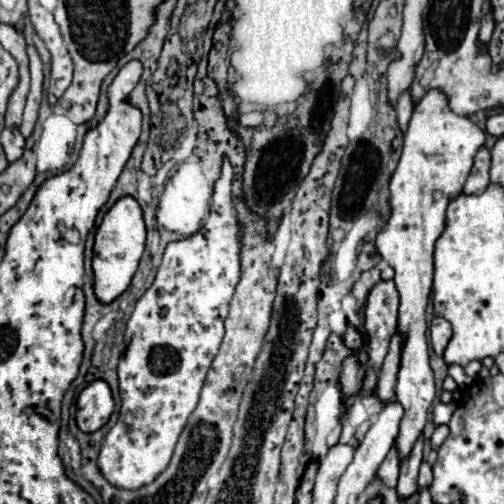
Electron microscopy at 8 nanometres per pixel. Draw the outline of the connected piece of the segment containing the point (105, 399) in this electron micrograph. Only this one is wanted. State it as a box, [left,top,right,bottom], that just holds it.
[77,381,115,433]

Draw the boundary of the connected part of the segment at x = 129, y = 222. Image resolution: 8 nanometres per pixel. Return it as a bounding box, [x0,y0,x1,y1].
[93,197,145,303]

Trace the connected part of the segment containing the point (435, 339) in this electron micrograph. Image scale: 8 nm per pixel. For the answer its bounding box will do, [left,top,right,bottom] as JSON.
[429,317,451,357]

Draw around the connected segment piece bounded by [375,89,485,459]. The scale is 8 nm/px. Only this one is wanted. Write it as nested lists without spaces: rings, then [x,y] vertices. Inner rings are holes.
[[[429,89],[425,93],[425,97],[421,97],[421,101],[415,105],[407,133],[405,133],[405,143],[403,143],[403,153],[399,159],[399,165],[391,177],[389,183],[389,191],[391,191],[391,217],[387,219],[385,229],[377,235],[377,251],[383,257],[383,261],[387,261],[393,269],[395,269],[395,285],[397,291],[401,295],[401,305],[399,305],[399,335],[403,337],[403,345],[401,345],[401,365],[399,365],[399,373],[397,373],[397,383],[395,383],[395,397],[397,401],[405,407],[405,417],[401,421],[401,429],[397,435],[395,445],[399,447],[399,457],[403,459],[405,455],[409,455],[409,451],[413,449],[417,437],[423,433],[425,427],[425,417],[427,417],[427,409],[433,403],[435,397],[435,381],[433,381],[433,371],[429,365],[429,347],[427,347],[427,321],[425,321],[425,309],[429,303],[429,295],[431,295],[431,285],[433,285],[433,251],[435,251],[435,243],[441,237],[443,229],[445,229],[445,209],[449,199],[457,197],[465,185],[465,179],[471,171],[473,165],[473,157],[477,153],[477,149],[485,143],[485,133],[469,119],[469,117],[461,117],[455,115],[449,107],[449,99],[443,91],[439,89]],[[433,191],[441,191],[441,199],[433,197]]]

